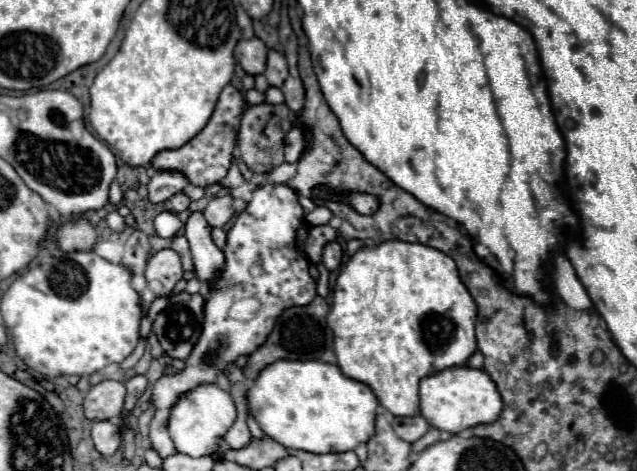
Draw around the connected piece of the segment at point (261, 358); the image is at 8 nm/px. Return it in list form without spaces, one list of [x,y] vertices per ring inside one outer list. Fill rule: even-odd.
[[[315,297],[309,305],[305,307],[289,307],[285,309],[271,335],[267,337],[267,343],[263,343],[257,351],[253,351],[249,357],[247,357],[247,367],[243,371],[243,375],[249,379],[249,381],[255,381],[259,371],[265,369],[267,365],[271,365],[273,361],[279,361],[279,359],[319,359],[323,355],[323,351],[331,345],[333,347],[333,333],[329,331],[325,319],[327,319],[327,313],[329,313],[329,305],[323,297]]]

